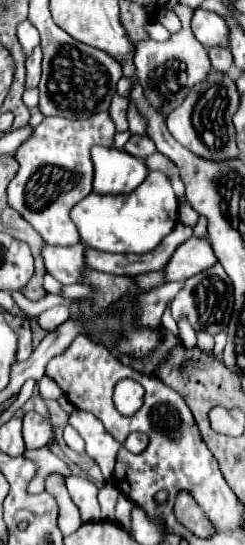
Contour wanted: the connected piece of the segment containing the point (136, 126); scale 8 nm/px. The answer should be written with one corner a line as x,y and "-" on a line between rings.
133,108
127,110
127,120
129,120
129,128
133,134
141,134
141,136
145,134
145,124
141,124
141,116
137,116

